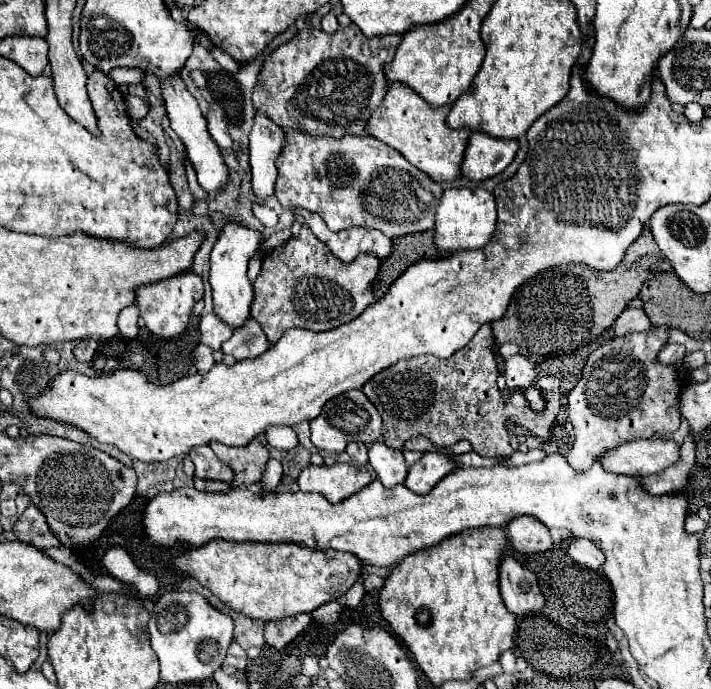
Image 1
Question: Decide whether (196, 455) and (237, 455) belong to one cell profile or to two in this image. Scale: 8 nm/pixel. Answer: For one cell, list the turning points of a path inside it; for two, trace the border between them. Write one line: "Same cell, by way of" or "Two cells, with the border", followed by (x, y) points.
Two cells, with the border (209, 445), (213, 452), (234, 470), (235, 479), (232, 485)

